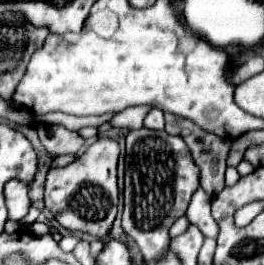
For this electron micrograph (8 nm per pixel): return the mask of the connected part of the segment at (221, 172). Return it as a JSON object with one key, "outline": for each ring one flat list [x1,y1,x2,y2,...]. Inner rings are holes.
{"outline":[[165,112,165,122,167,132,181,136,187,142,201,170,201,188,207,190,209,196,221,192,221,188,225,188,225,158,229,152,229,140,213,136,211,132,199,128,195,122,171,112]]}

